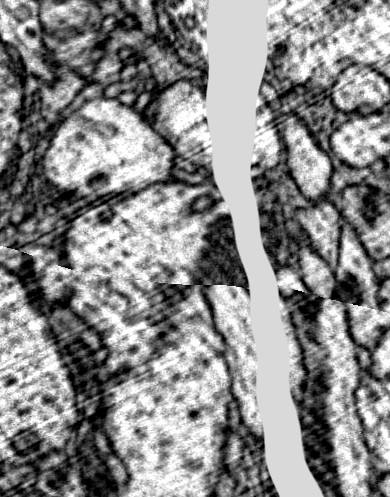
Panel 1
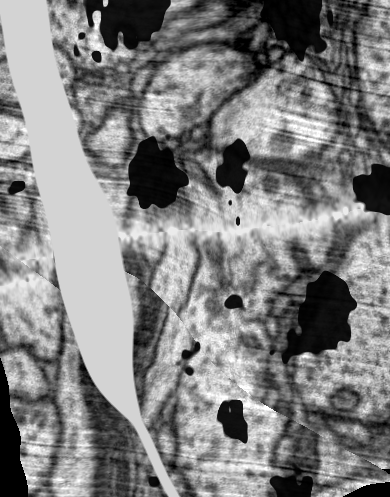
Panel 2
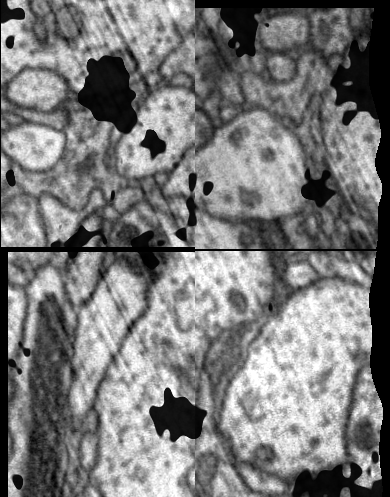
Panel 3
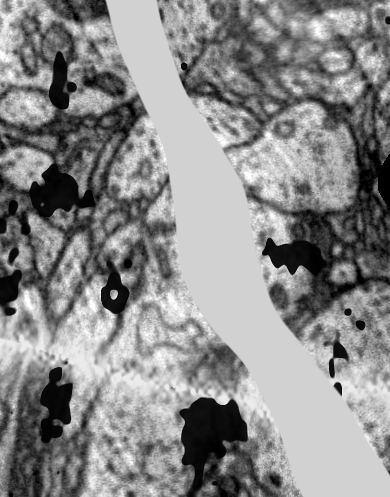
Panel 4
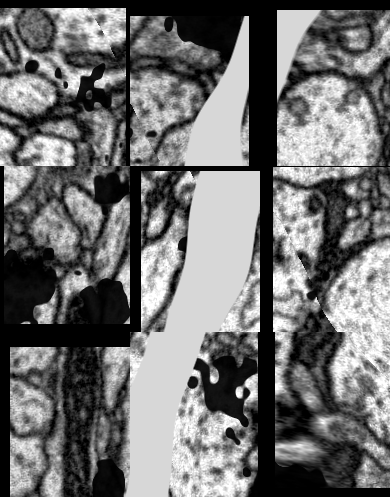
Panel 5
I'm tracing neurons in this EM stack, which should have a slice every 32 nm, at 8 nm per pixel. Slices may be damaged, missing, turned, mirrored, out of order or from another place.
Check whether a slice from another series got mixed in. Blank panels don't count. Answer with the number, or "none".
none

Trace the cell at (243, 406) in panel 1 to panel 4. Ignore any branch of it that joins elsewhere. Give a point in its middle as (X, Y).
(93, 317)

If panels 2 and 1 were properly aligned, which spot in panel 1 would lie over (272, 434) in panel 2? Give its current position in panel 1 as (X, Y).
(125, 451)

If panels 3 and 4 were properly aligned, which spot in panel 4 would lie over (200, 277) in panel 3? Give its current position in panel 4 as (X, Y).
(180, 302)

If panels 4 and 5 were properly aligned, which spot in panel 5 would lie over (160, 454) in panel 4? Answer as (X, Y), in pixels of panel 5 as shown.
(213, 423)

